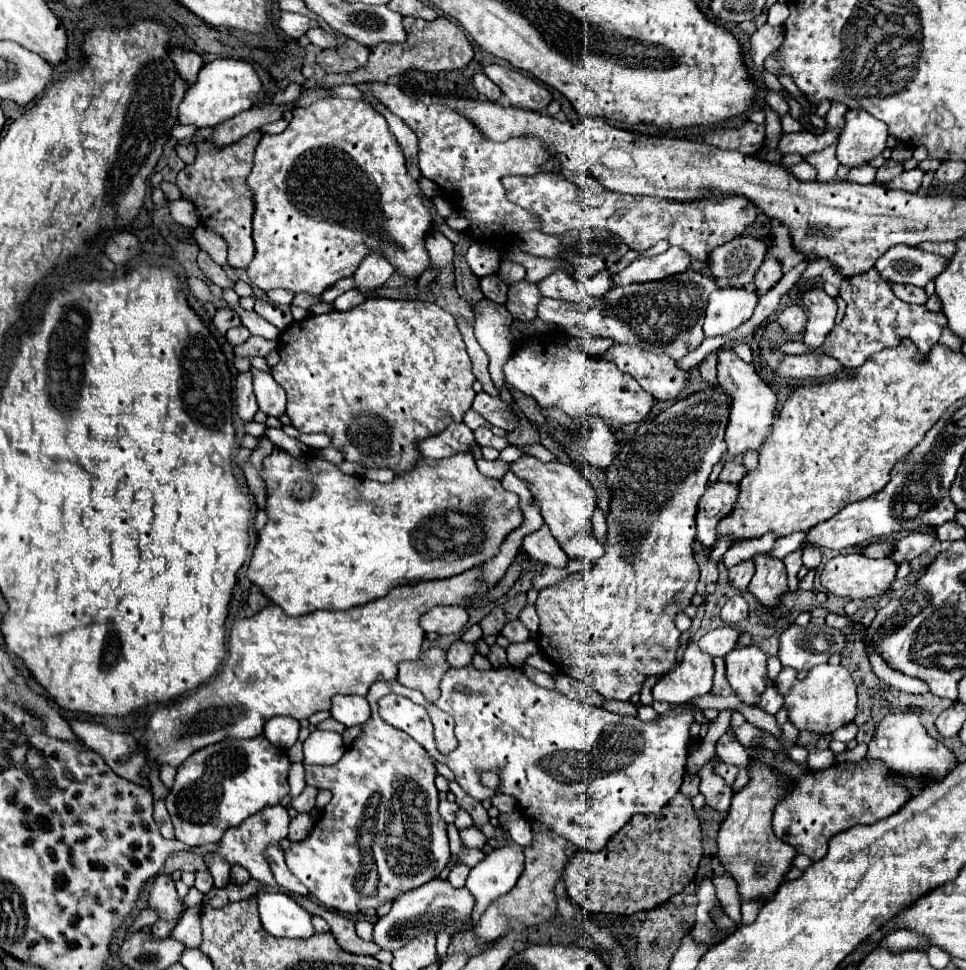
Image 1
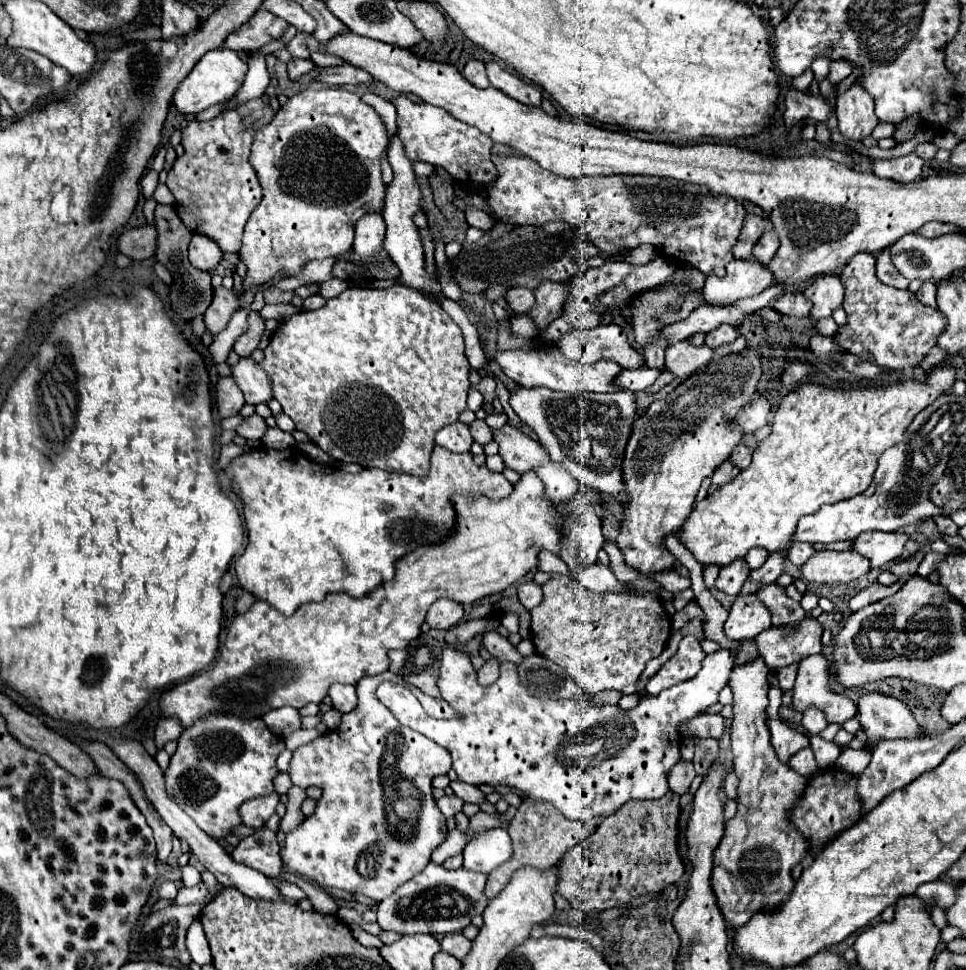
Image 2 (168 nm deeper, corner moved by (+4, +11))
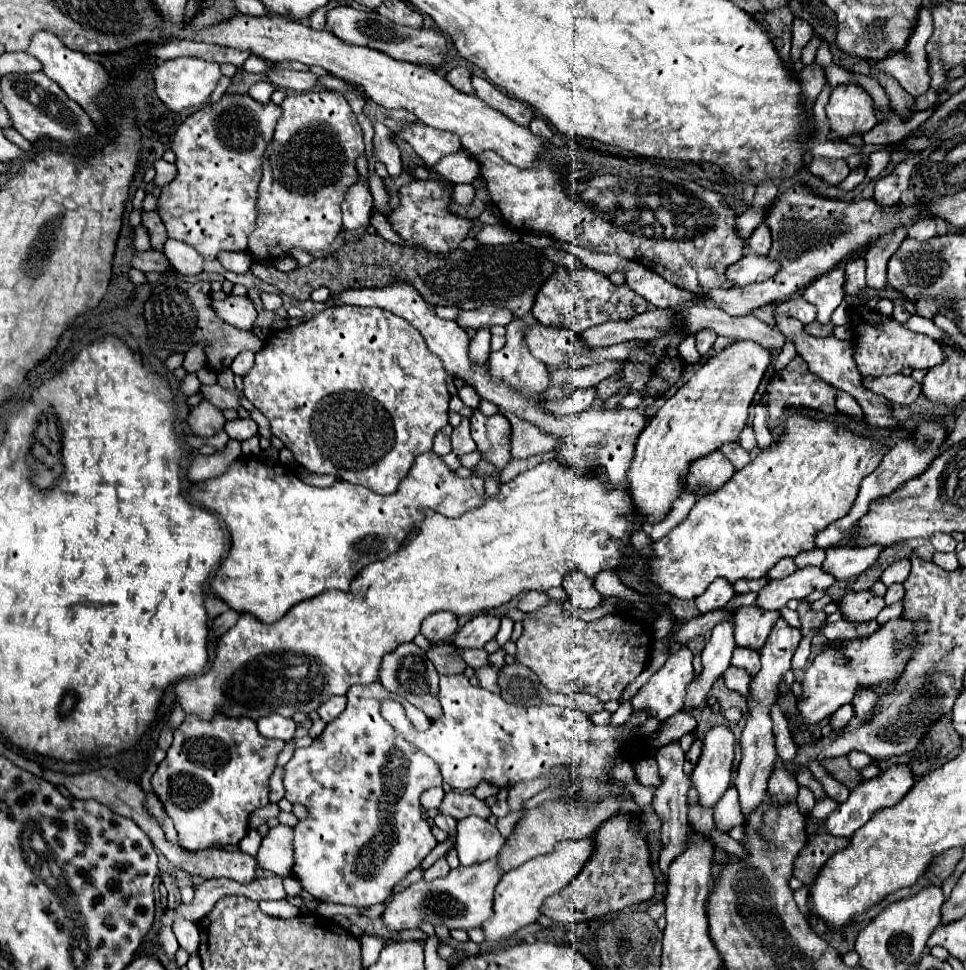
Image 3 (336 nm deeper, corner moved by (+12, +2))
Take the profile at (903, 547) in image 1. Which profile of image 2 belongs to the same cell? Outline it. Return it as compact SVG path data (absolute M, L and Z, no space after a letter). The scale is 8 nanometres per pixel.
M864 532L854 538L852 550L870 560L872 568L882 568L886 562L896 560L906 544L908 536L900 532Z

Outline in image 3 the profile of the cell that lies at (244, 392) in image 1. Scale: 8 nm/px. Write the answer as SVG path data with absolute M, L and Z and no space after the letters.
M200 401L200 405L196 405L188 417L188 425L200 437L216 435L220 429L224 429L224 423L226 423L226 417L222 409L214 407L210 401Z

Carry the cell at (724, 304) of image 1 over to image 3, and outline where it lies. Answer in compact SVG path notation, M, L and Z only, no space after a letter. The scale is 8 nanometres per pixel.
M748 255L734 263L730 269L726 269L726 279L736 283L738 287L750 285L750 283L760 283L770 279L778 271L778 263L770 261L768 257L760 255Z

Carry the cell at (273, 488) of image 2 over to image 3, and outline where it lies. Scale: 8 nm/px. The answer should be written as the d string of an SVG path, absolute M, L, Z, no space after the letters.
M432 451L418 455L408 477L392 495L378 495L362 485L346 481L336 481L332 487L312 487L300 481L285 466L266 465L258 457L236 459L220 477L196 483L192 495L196 501L206 505L206 509L218 513L232 535L232 549L212 581L212 591L232 609L250 613L262 623L282 619L296 603L316 597L326 589L350 591L350 583L366 565L382 561L402 547L404 539L424 521L424 509L440 511L448 517L460 517L490 499L482 477L458 477Z

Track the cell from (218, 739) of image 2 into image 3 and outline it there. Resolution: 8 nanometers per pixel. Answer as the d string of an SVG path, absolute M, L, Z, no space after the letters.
M216 713L210 721L186 717L184 723L174 731L174 743L152 777L152 789L162 801L168 817L174 821L180 845L184 849L238 845L248 831L250 813L268 803L268 777L276 769L276 757L282 749L282 741L266 739L258 733L254 719L230 719L220 713Z

